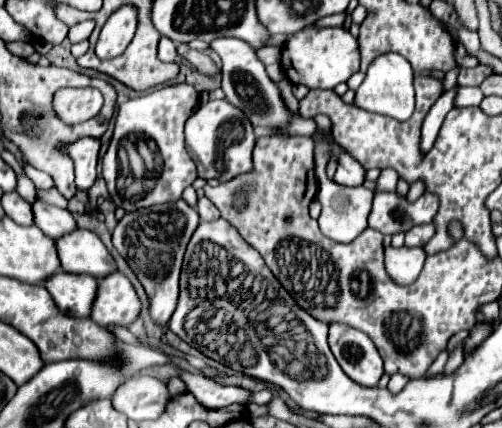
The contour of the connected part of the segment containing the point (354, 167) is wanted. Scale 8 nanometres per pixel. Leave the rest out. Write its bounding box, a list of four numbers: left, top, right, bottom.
[312,132,364,186]

